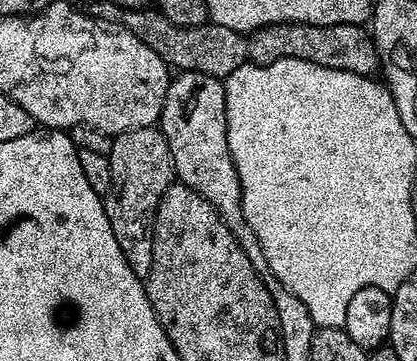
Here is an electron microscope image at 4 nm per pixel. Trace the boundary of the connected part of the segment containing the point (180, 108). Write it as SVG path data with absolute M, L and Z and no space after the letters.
M196 71L177 73L168 83L158 128L168 141L175 177L185 186L197 190L219 212L248 259L259 263L262 258L260 241L258 236L254 236L254 228L250 228L246 222L242 210L240 176L227 144L227 98L224 87L225 83L213 75Z

